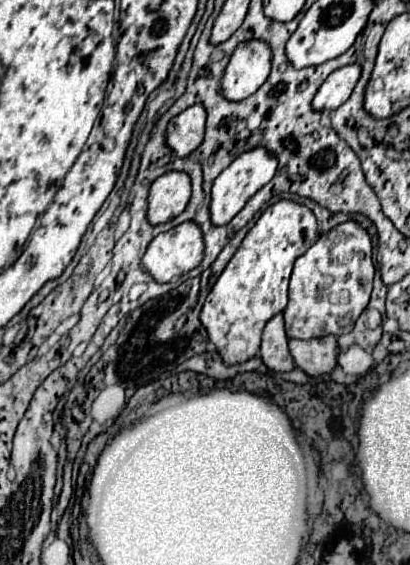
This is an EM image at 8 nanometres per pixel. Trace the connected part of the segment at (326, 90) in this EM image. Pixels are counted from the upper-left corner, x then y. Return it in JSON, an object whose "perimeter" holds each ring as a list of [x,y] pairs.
{"perimeter":[[[343,66],[339,70],[335,70],[333,74],[329,74],[329,78],[321,84],[321,88],[317,90],[311,106],[317,112],[331,112],[335,108],[339,108],[349,94],[353,92],[353,86],[357,84],[361,74],[359,66]]]}

